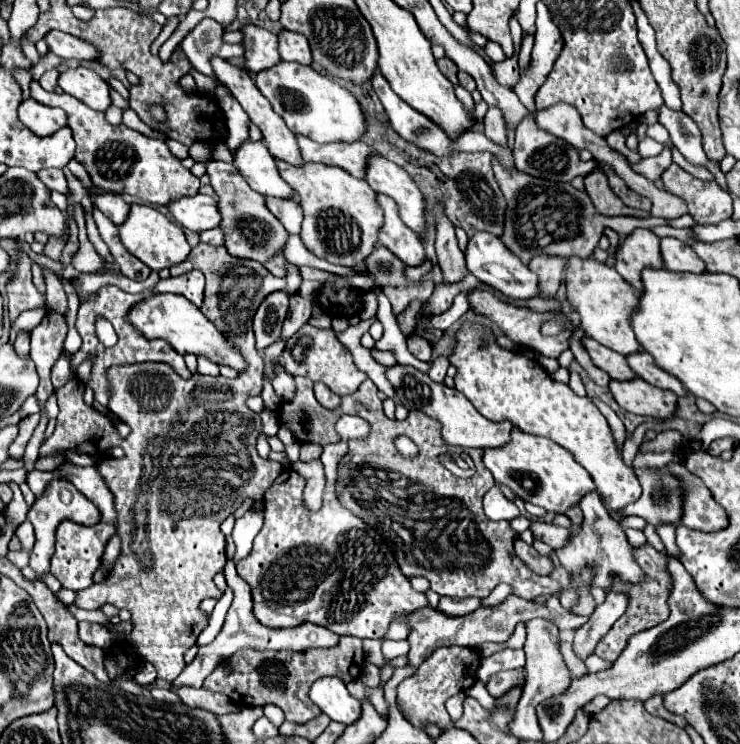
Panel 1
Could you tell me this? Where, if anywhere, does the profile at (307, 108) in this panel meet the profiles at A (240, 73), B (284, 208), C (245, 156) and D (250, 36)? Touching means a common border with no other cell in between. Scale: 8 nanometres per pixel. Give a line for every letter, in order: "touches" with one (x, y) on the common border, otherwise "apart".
A: touches (272, 106)
B: apart
C: apart
D: touches (267, 68)

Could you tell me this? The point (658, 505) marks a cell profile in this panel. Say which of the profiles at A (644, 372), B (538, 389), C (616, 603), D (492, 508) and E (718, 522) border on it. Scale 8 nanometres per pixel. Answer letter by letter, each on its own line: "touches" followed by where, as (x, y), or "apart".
A: apart
B: touches (639, 495)
C: apart
D: apart
E: touches (680, 487)

